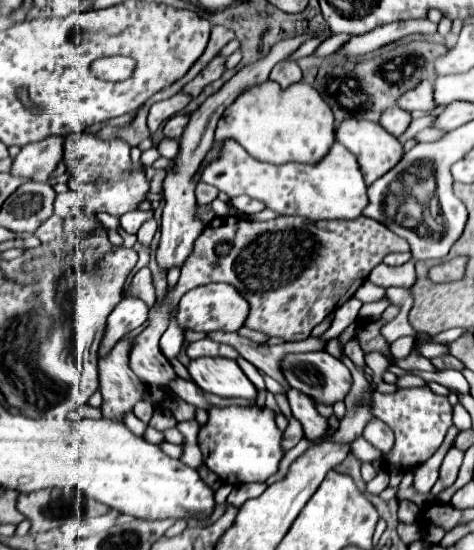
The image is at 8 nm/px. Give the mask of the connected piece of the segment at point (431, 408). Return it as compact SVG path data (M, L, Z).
M428 385L398 389L394 393L374 393L372 403L374 415L388 423L388 427L396 435L394 449L384 461L388 463L388 467L396 467L402 471L428 461L438 451L438 447L442 445L444 437L453 425L453 407L448 398L432 393Z

